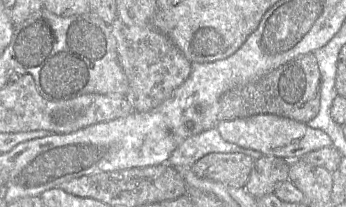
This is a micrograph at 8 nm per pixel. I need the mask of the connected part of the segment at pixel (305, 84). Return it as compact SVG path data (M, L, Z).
M312 52L300 55L244 86L224 93L219 99L217 120L228 121L257 114L274 114L307 123L320 109L321 75Z

